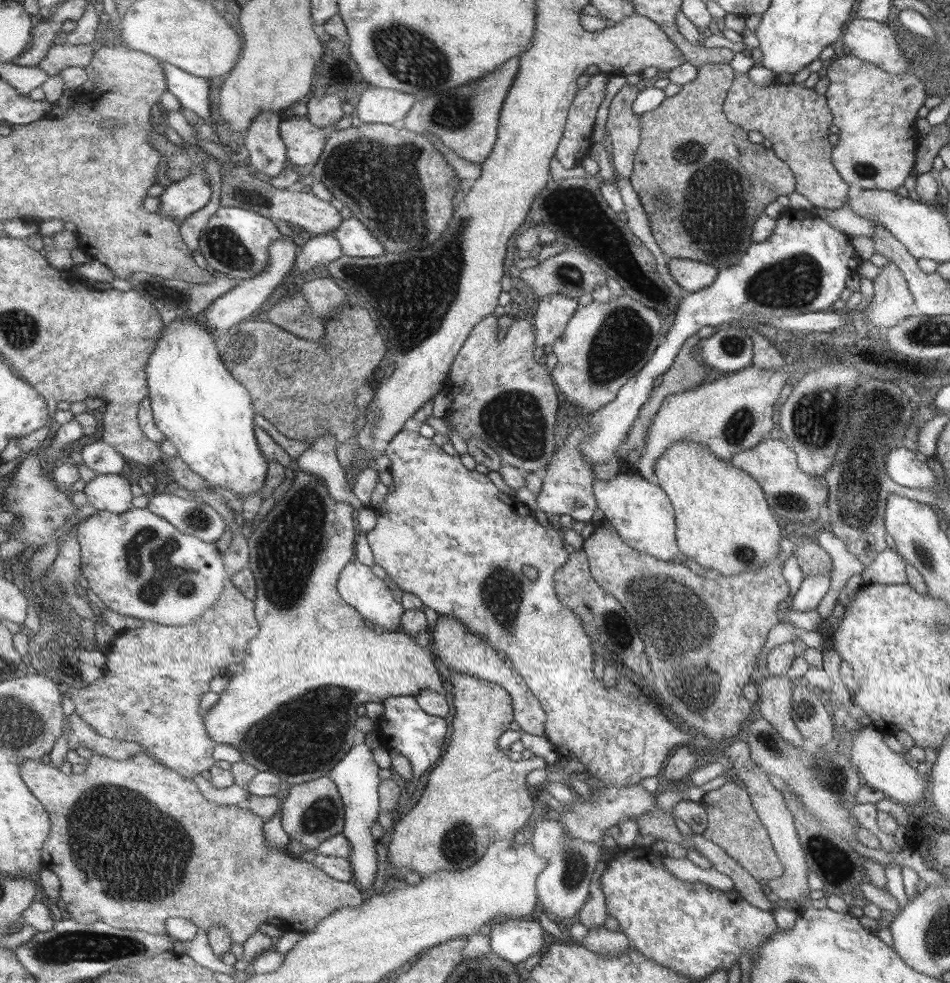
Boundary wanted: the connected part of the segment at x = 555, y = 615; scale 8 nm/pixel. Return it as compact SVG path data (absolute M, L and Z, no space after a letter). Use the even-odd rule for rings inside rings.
M400 430L391 440L383 445L384 454L390 460L388 473L391 475L391 485L383 498L383 506L375 508L370 507L375 514L375 527L366 533L365 538L369 549L373 553L374 563L381 567L391 578L391 582L400 588L403 592L414 594L427 608L434 610L437 615L449 615L449 618L457 620L471 632L485 639L494 649L503 657L509 658L512 663L512 669L517 671L524 680L525 686L532 691L532 694L539 700L540 706L547 715L546 724L544 725L544 735L552 742L557 749L560 757L567 757L567 760L574 758L586 767L586 773L597 777L606 786L616 784L617 786L633 786L638 784L641 778L655 776L661 768L663 760L671 753L673 748L687 746L685 742L691 740L688 745L693 744L694 738L689 738L691 732L679 732L679 729L673 728L665 716L659 714L659 710L649 702L649 698L637 690L629 680L625 680L625 692L617 692L617 688L605 690L595 677L591 670L591 648L589 648L589 635L585 635L585 628L581 627L581 619L577 619L576 614L559 601L556 597L555 584L552 582L552 576L556 570L565 564L569 554L564 550L562 536L559 536L556 525L553 522L544 523L539 526L533 518L525 516L525 508L521 506L521 520L517 518L515 510L507 506L505 502L499 500L499 490L487 480L482 473L467 470L461 466L459 468L441 468L443 460L449 456L443 452L439 446L436 446L429 438L421 437L418 433L409 430ZM529 565L537 569L537 577L531 581L521 573L521 567Z

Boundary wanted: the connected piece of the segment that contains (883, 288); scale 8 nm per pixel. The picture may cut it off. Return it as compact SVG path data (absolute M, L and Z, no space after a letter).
M888 262L872 280L873 296L862 312L865 320L882 331L914 312L914 298L897 267Z

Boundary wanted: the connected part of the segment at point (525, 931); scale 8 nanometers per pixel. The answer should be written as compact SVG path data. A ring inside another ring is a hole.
M505 919L490 927L489 950L503 961L515 965L545 949L545 932L531 919Z

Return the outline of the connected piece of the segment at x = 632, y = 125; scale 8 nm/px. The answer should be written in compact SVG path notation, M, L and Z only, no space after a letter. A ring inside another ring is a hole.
M642 84L621 86L610 101L604 125L611 143L611 165L615 176L628 177L640 145L642 132L640 115L631 110L631 104Z

